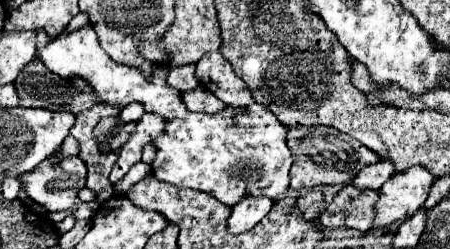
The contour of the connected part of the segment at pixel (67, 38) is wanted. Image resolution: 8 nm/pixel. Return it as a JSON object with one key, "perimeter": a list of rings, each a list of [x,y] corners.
{"perimeter":[[[85,25],[75,33],[65,31],[53,41],[49,41],[43,31],[39,31],[37,59],[41,59],[47,69],[61,77],[83,77],[97,93],[101,103],[123,109],[129,103],[137,101],[145,107],[147,113],[157,113],[159,117],[163,117],[167,121],[167,127],[163,135],[153,141],[153,145],[157,147],[153,175],[159,181],[205,191],[227,207],[237,205],[239,199],[247,195],[269,197],[271,201],[277,201],[281,199],[279,195],[287,193],[289,169],[293,163],[293,155],[286,143],[288,128],[263,105],[253,101],[251,91],[243,83],[243,79],[235,75],[231,63],[219,51],[203,55],[203,59],[197,63],[197,81],[227,105],[223,111],[213,115],[189,113],[185,109],[175,89],[167,87],[167,67],[159,67],[159,71],[155,71],[153,75],[155,79],[147,81],[143,79],[139,69],[115,63],[101,49],[91,25]]]}

